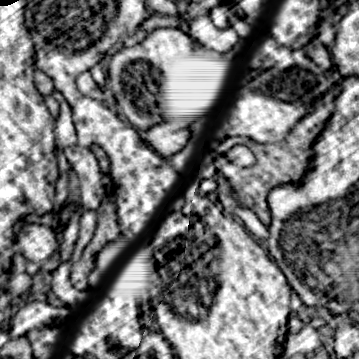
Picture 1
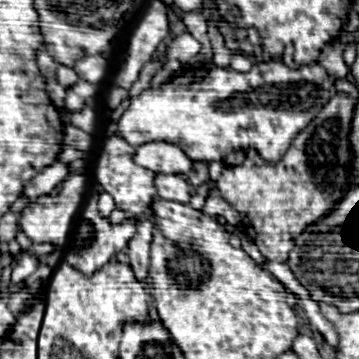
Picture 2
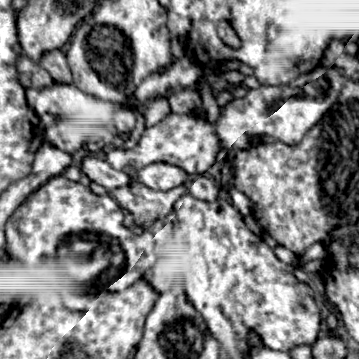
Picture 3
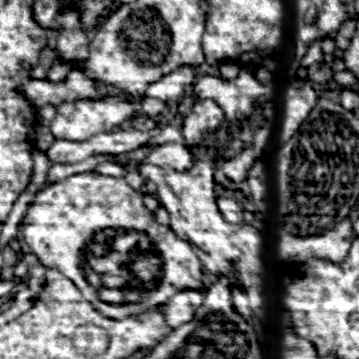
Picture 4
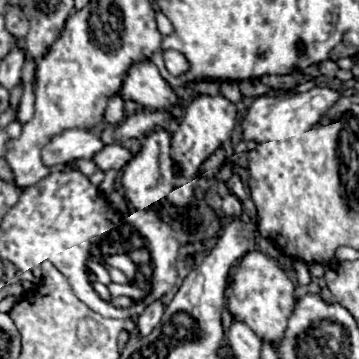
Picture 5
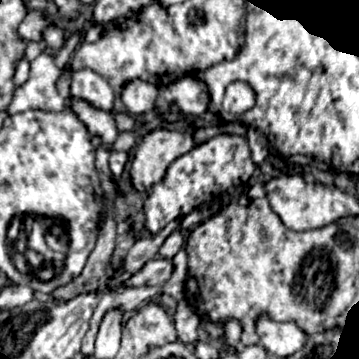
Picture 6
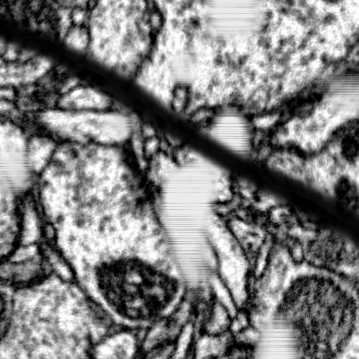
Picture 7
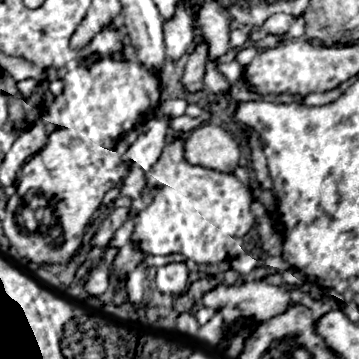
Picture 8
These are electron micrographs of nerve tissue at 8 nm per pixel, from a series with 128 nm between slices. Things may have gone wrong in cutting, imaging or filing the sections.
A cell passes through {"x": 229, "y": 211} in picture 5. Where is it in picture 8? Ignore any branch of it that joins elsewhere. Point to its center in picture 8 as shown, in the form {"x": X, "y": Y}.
{"x": 173, "y": 280}

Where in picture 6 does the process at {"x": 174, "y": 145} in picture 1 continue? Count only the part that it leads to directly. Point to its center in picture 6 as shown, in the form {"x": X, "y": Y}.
{"x": 137, "y": 96}

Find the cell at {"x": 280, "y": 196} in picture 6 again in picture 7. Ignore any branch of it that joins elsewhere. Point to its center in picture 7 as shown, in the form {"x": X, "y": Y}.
{"x": 330, "y": 113}

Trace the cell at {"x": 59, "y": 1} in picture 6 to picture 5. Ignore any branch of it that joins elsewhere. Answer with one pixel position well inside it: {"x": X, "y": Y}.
{"x": 8, "y": 73}

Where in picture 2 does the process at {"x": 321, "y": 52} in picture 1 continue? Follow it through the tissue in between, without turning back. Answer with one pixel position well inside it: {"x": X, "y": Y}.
{"x": 345, "y": 87}

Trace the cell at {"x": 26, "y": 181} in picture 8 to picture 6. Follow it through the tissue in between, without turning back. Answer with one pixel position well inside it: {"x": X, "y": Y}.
{"x": 37, "y": 165}

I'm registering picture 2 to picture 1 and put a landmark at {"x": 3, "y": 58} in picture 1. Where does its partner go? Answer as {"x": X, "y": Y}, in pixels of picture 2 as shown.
{"x": 4, "y": 37}

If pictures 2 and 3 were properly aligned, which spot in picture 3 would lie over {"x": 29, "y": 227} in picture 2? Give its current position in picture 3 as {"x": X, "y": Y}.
{"x": 7, "y": 233}

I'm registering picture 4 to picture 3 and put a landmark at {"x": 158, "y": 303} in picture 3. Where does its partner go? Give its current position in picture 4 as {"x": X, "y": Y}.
{"x": 188, "y": 315}

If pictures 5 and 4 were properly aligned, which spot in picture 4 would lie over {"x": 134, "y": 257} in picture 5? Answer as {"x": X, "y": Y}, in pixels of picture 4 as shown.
{"x": 145, "y": 269}

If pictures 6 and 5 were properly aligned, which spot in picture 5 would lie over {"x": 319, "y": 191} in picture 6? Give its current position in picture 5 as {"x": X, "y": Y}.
{"x": 315, "y": 94}

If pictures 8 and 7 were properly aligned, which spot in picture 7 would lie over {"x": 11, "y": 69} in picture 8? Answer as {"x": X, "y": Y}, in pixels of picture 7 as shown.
{"x": 21, "y": 254}

